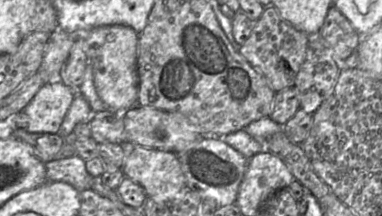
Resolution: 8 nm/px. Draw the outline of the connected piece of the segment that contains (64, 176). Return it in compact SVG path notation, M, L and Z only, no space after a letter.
M75 155L45 163L47 181L65 182L79 192L91 189L93 178L85 167L85 160Z

